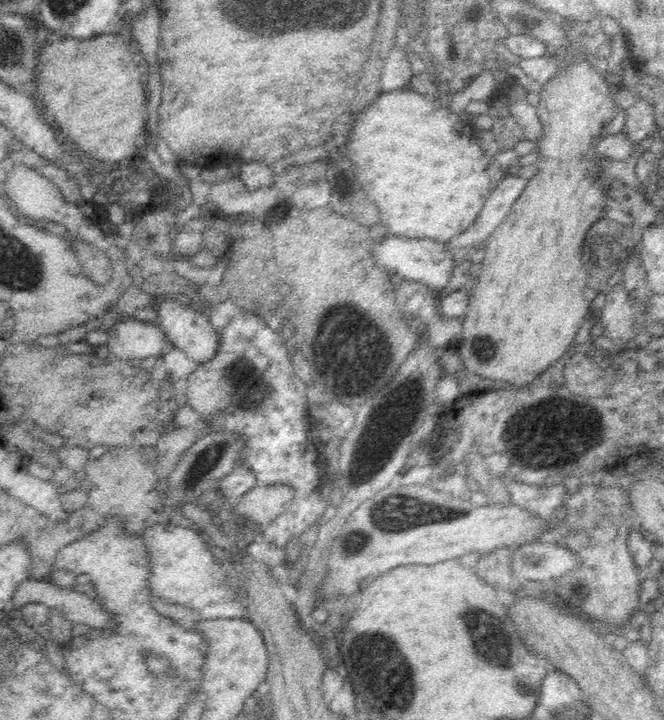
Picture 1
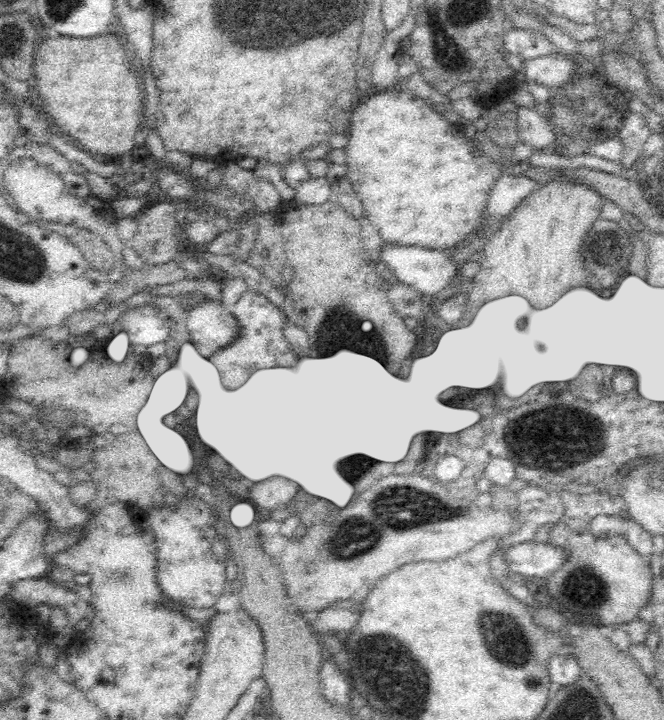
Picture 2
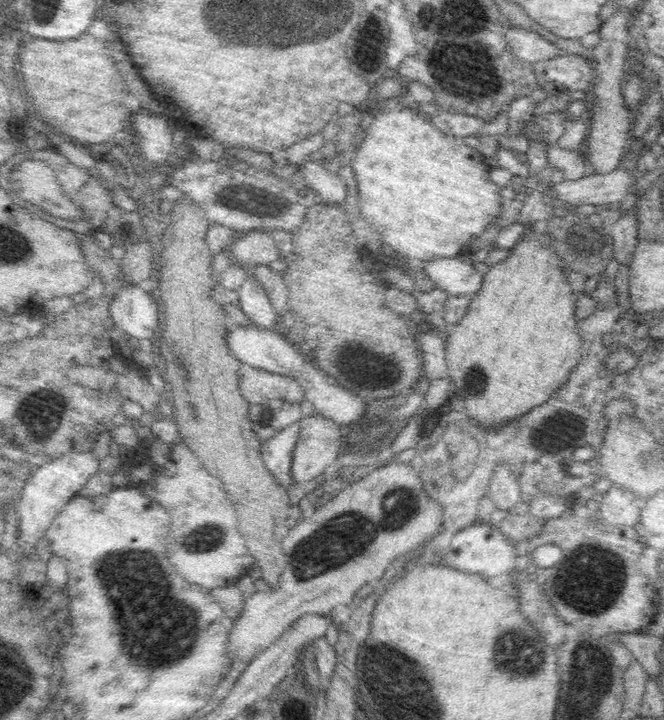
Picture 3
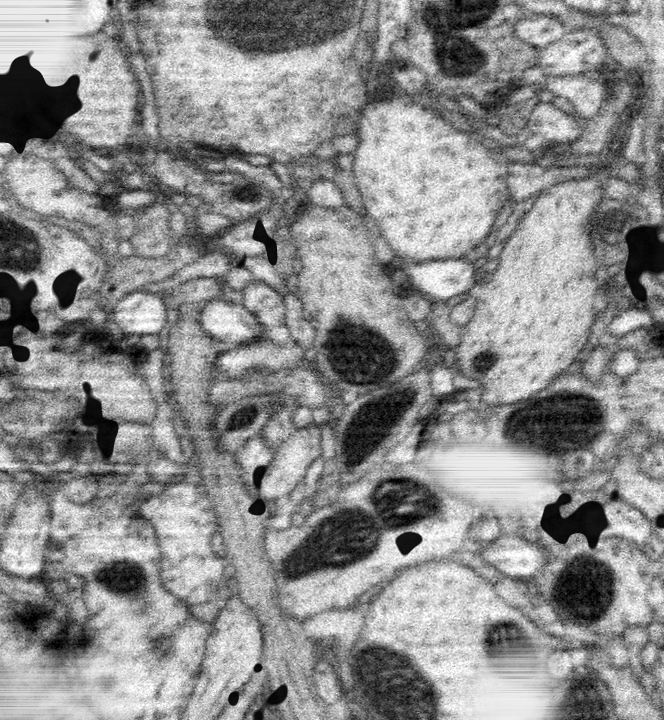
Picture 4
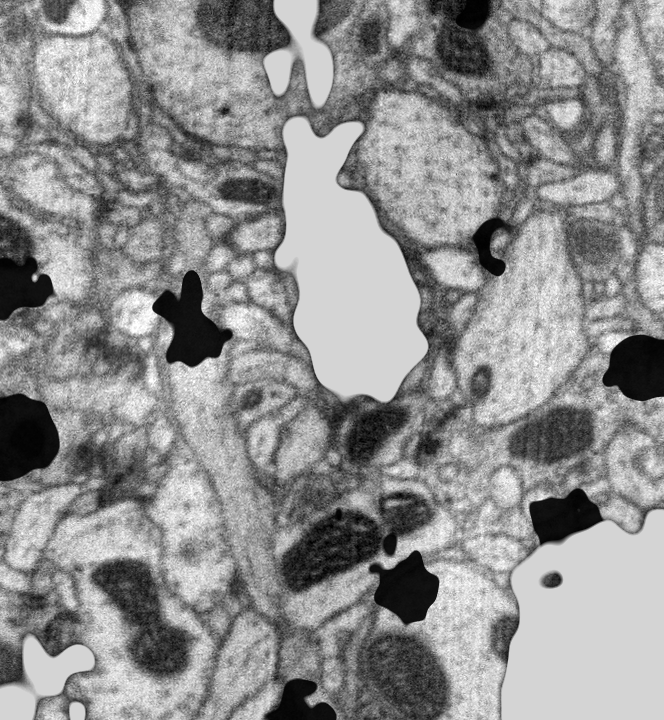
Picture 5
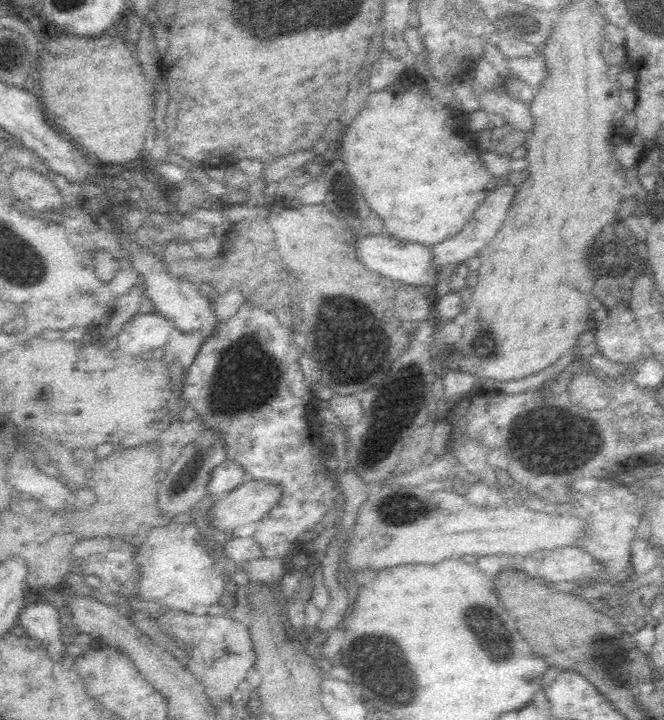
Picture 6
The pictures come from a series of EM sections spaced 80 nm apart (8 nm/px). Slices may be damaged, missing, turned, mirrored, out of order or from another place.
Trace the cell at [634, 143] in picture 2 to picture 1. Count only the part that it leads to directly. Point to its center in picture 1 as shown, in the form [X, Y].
[640, 124]

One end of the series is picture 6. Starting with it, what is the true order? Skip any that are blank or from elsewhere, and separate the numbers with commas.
6, 1, 2, 4, 5, 3

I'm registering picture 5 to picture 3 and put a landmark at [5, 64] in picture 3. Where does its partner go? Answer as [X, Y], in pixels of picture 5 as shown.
[15, 59]

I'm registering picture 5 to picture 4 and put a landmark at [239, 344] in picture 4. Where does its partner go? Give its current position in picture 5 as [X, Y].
[237, 336]

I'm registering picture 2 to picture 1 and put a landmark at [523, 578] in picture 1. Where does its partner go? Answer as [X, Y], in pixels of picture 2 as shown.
[529, 576]

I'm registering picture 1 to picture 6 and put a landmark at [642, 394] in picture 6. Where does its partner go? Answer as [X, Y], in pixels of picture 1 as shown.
[640, 384]

